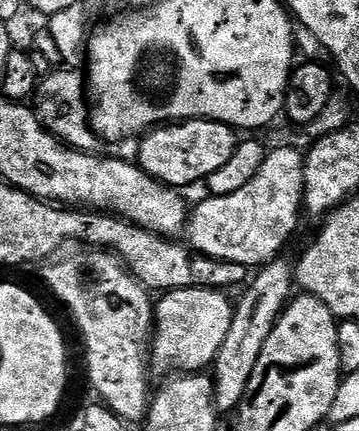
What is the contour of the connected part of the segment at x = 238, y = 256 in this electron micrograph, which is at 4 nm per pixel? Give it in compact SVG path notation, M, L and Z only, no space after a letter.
M277 149L266 156L263 167L259 169L259 175L247 183L235 195L223 195L222 197L206 196L206 201L198 209L191 213L191 224L187 229L187 237L190 237L192 248L198 253L204 253L206 257L213 257L217 261L230 261L231 263L243 263L250 267L268 265L278 256L277 249L281 249L293 237L297 224L303 217L303 202L305 200L305 158L302 150Z

